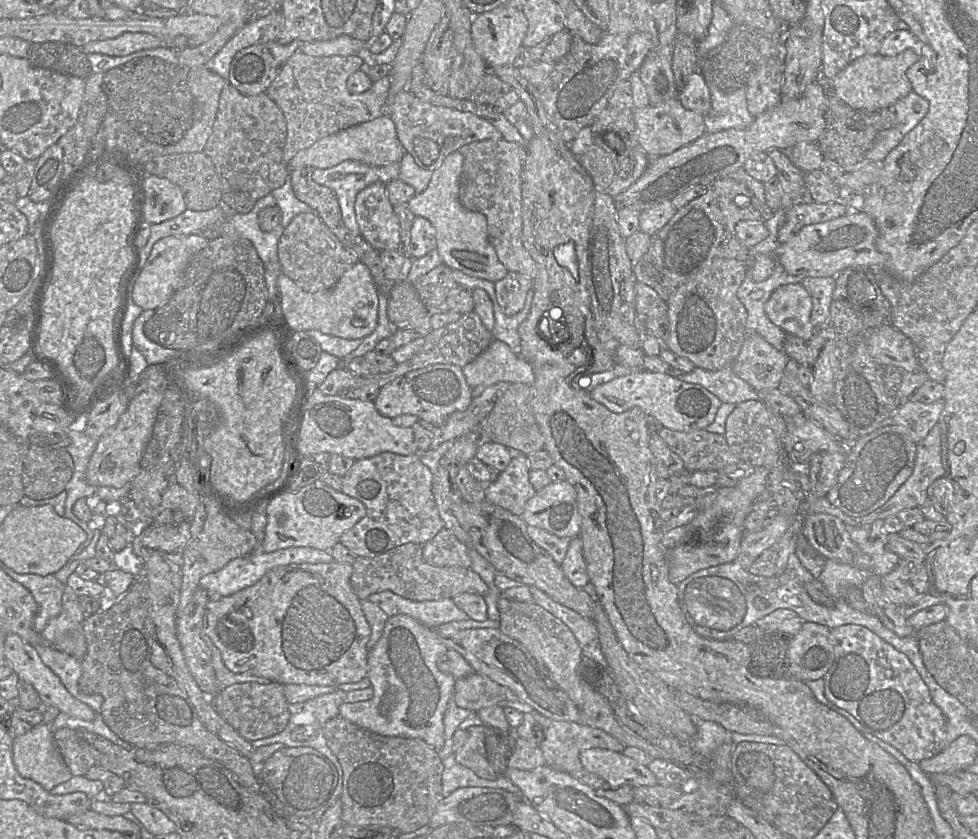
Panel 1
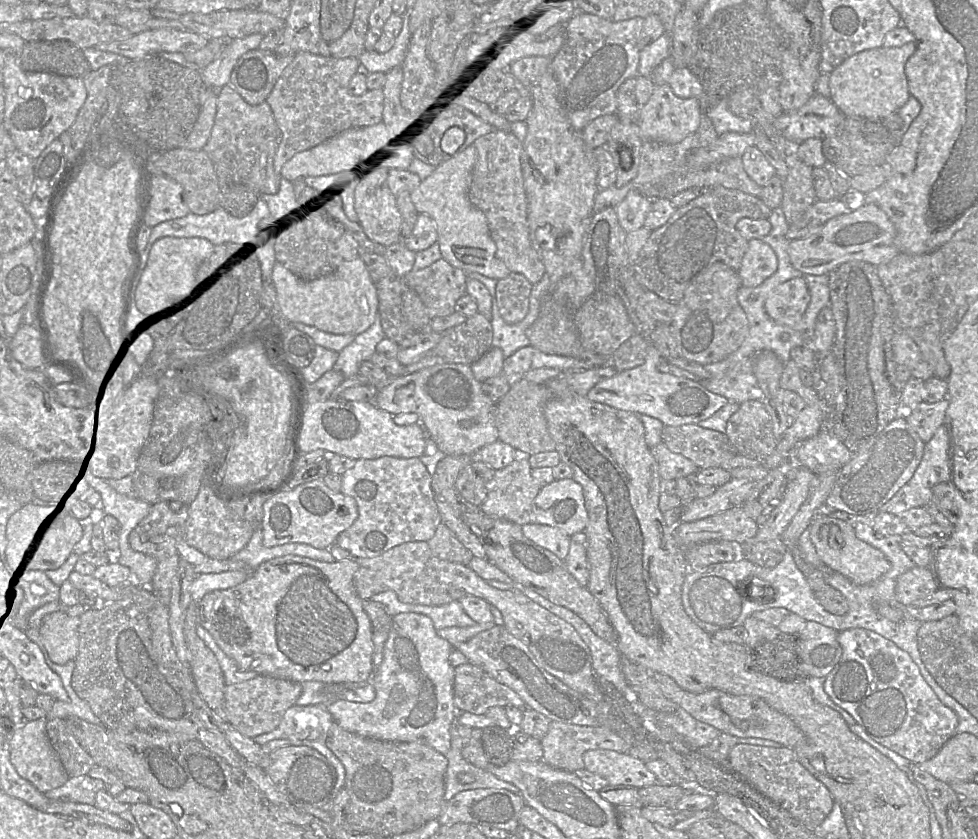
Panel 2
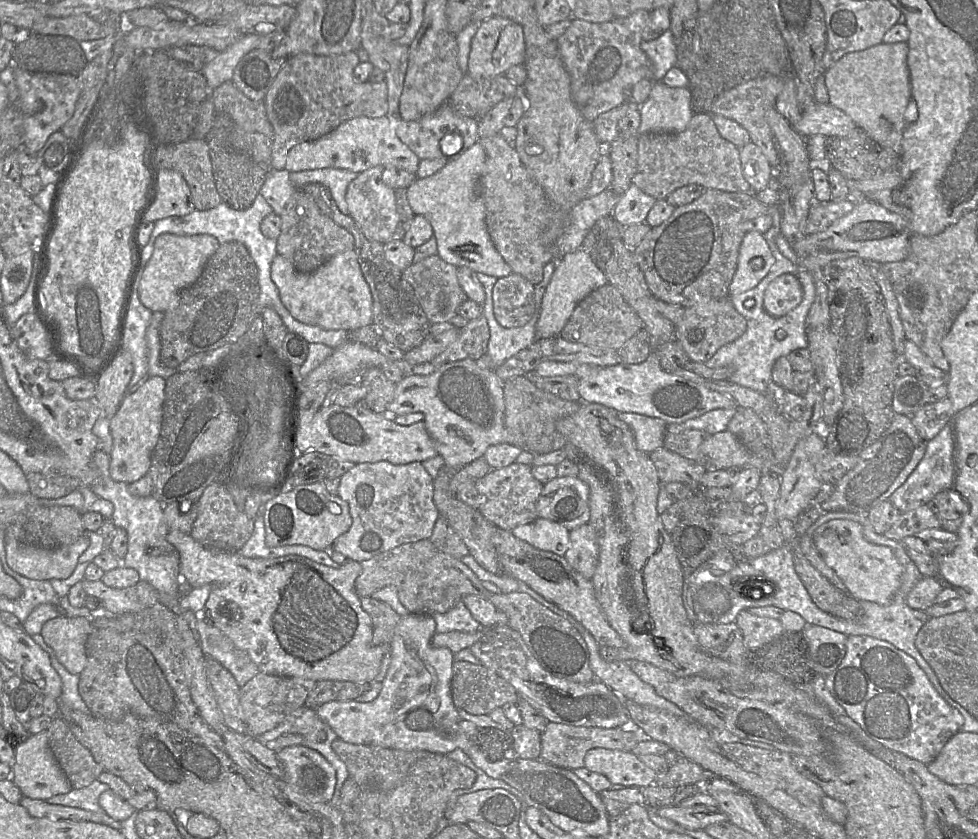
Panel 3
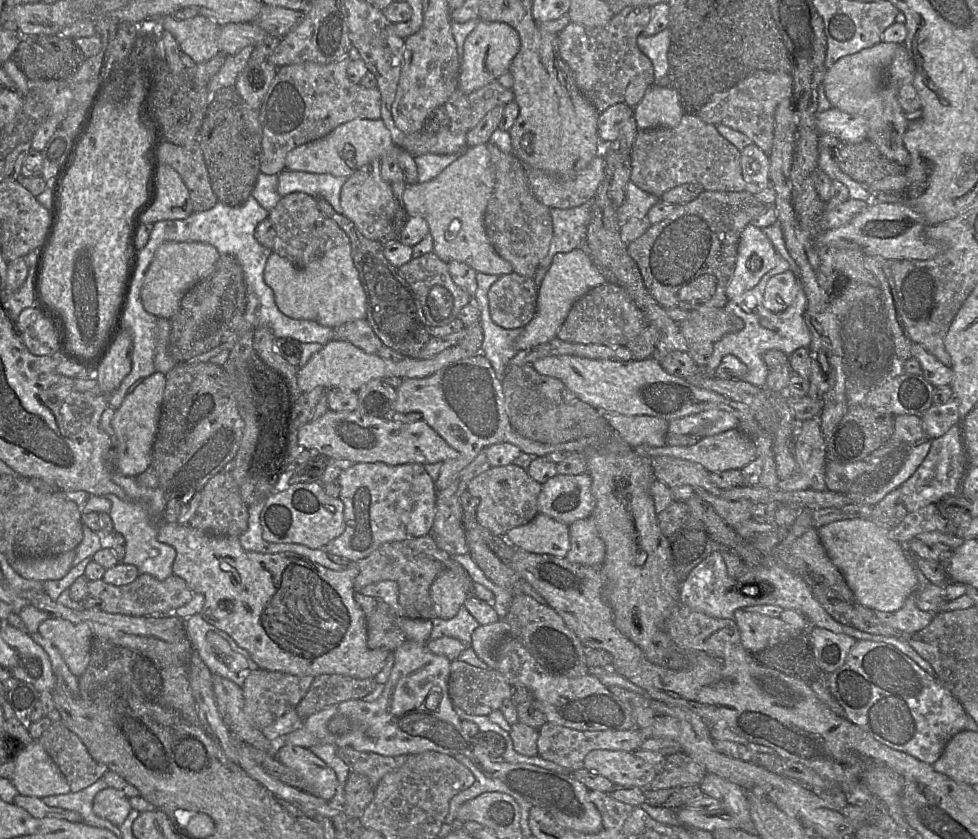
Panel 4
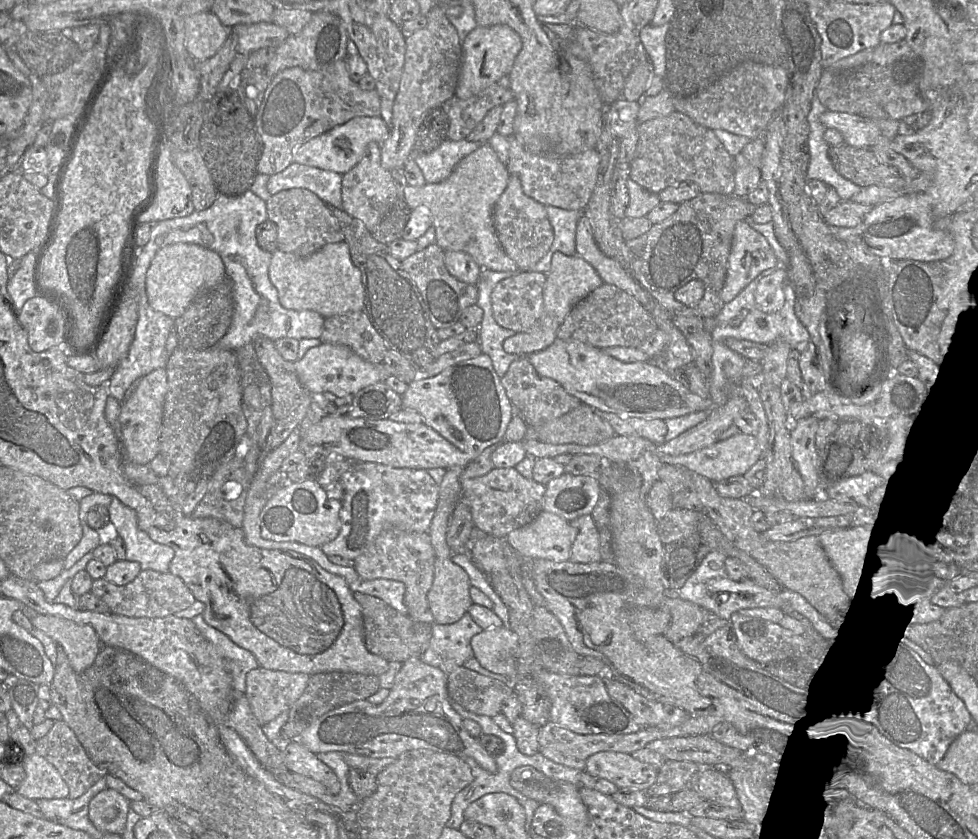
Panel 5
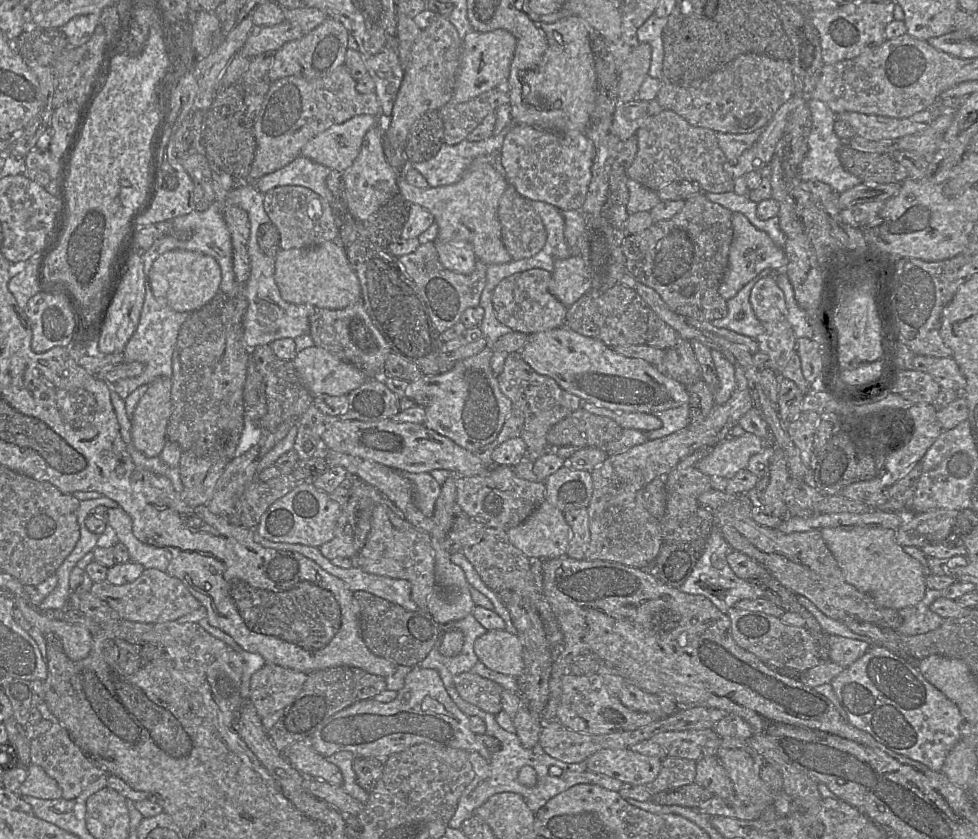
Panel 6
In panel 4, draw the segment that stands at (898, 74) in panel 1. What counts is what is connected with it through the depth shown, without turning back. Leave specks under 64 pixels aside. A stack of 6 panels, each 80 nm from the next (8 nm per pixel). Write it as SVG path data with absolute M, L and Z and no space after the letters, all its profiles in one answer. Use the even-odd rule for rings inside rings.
M881 41L870 48L838 59L826 70L822 85L832 107L866 120L867 139L885 158L908 167L911 157L903 145L903 135L907 131L906 113L898 102L895 89L889 87L886 80L887 68L898 46L896 43Z

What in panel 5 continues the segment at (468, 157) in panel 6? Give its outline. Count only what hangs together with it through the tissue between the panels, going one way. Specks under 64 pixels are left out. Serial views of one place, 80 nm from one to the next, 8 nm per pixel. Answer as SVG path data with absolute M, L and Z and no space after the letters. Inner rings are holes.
M445 139L439 147L425 155L413 155L426 183L440 183L447 179L457 163L477 150L485 141L471 142L466 139Z

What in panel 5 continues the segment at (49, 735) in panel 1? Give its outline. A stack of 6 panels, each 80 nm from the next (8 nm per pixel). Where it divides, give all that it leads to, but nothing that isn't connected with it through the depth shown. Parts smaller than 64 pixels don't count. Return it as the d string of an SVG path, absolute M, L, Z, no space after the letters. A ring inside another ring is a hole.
M37 753L23 756L22 766L26 777L14 790L32 799L63 799L69 796L69 788L57 769Z

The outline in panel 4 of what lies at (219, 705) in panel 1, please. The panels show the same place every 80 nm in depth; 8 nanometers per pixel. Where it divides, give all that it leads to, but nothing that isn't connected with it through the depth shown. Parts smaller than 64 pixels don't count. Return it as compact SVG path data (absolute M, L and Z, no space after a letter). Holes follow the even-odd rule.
M263 669L251 671L242 686L243 710L247 720L253 727L262 731L287 712L295 710L308 692L314 678L312 676L296 676Z

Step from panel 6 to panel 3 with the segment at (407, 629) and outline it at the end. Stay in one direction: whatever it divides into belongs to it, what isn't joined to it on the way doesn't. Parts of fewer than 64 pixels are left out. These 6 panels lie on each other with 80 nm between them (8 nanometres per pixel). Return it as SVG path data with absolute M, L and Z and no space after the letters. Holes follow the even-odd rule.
M360 597L360 603L372 621L372 643L376 646L389 644L400 616L386 602L371 597Z

